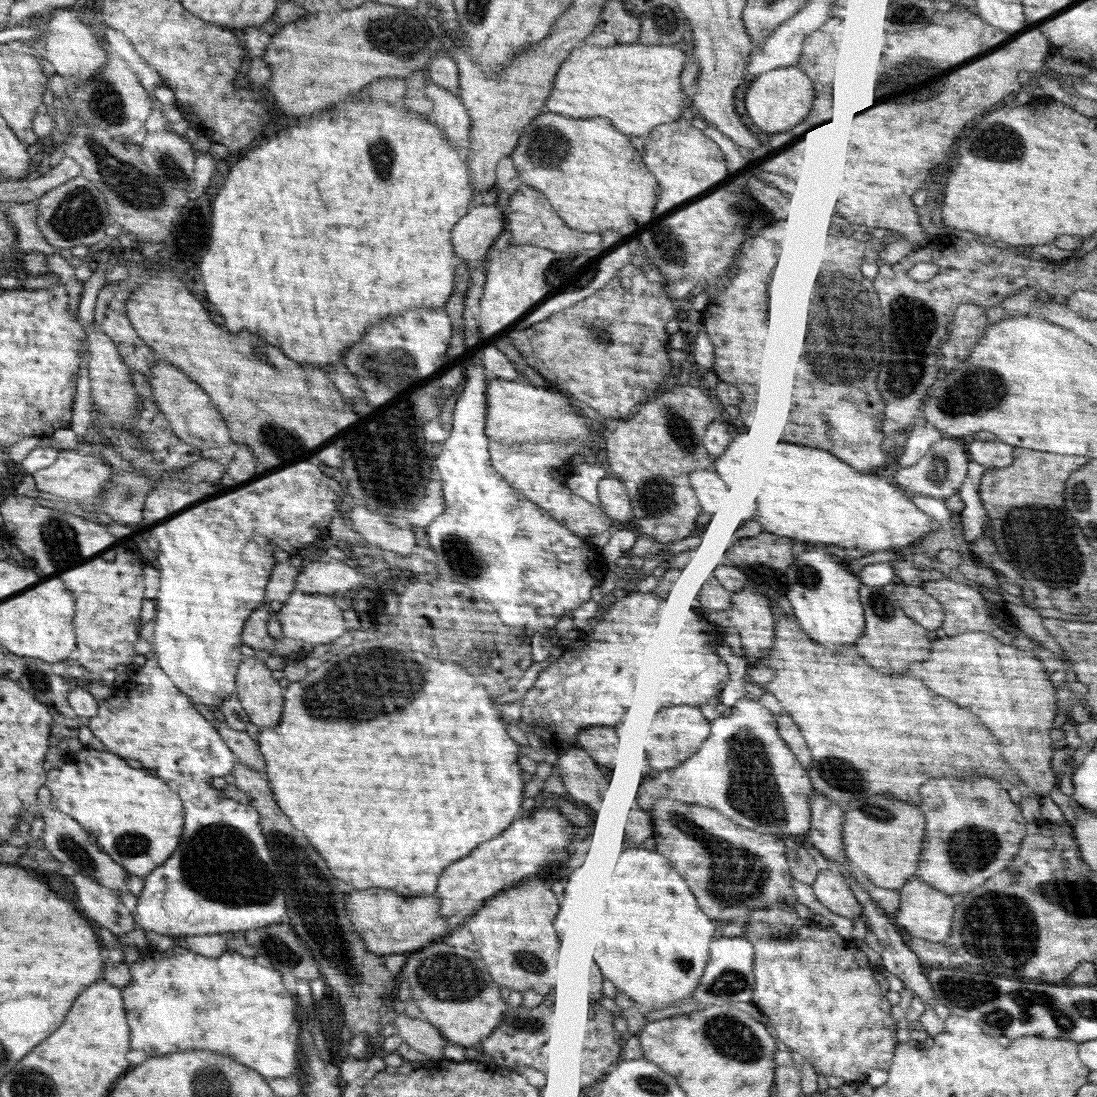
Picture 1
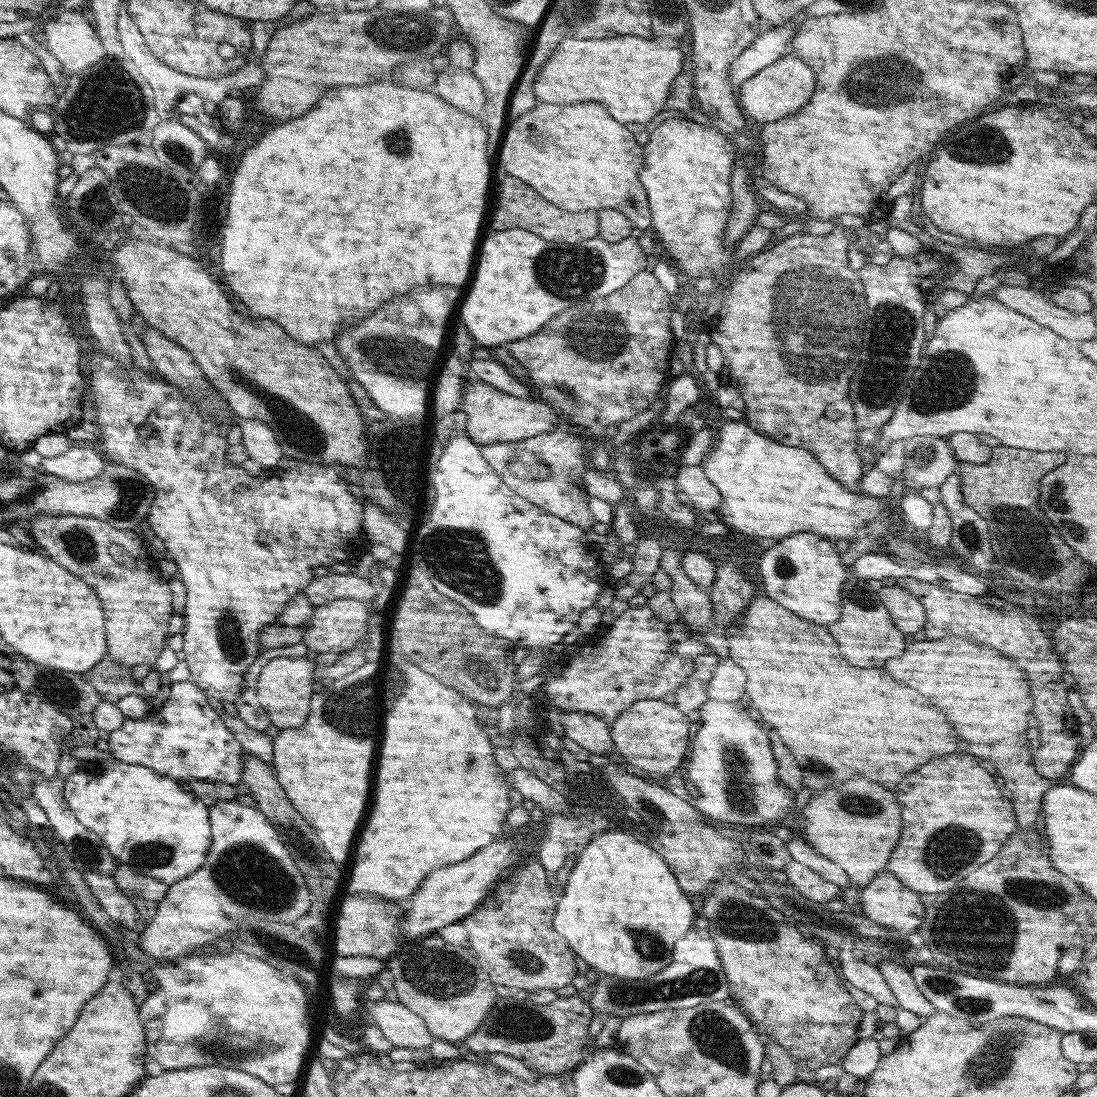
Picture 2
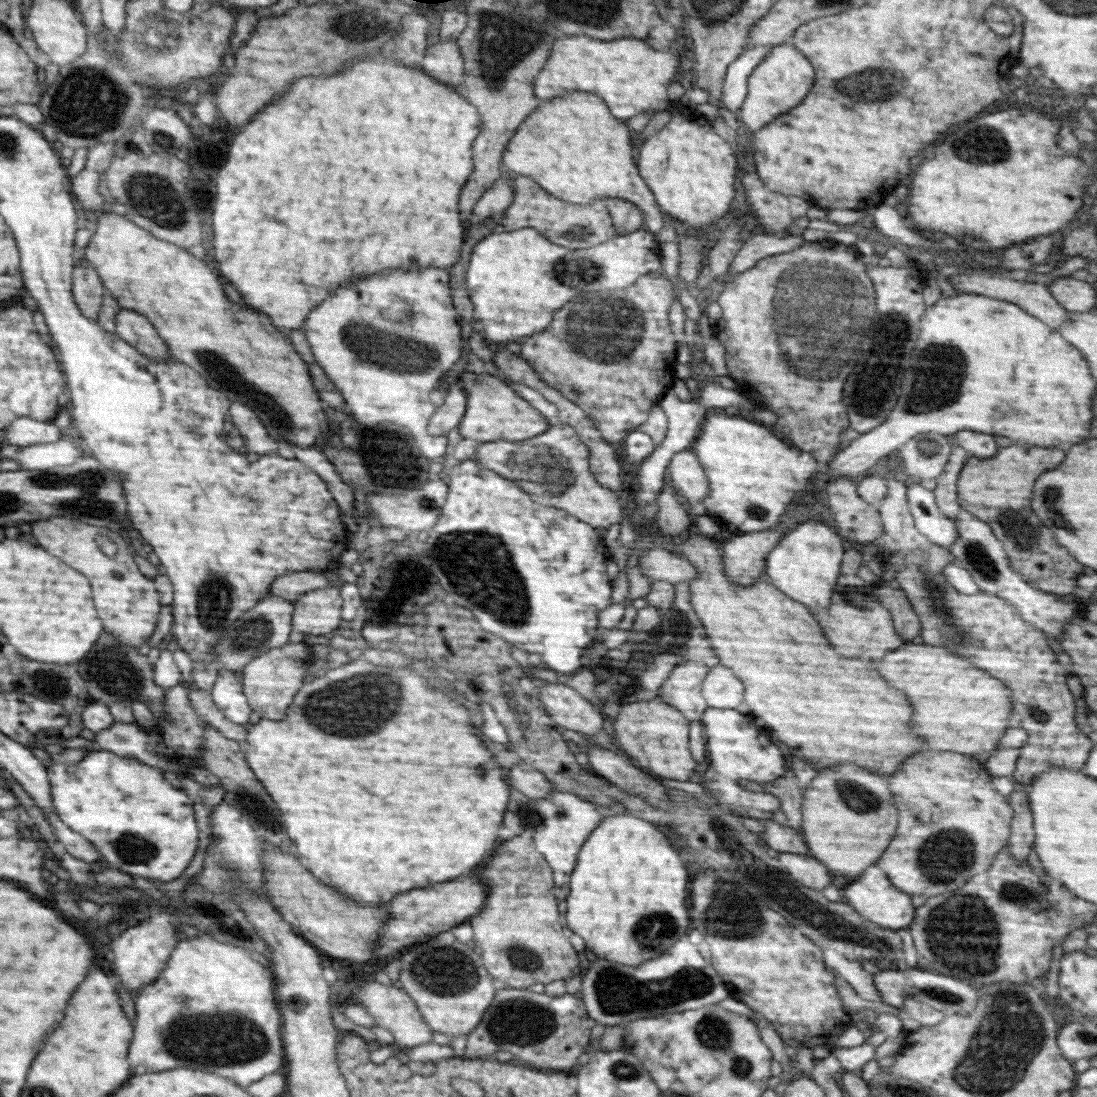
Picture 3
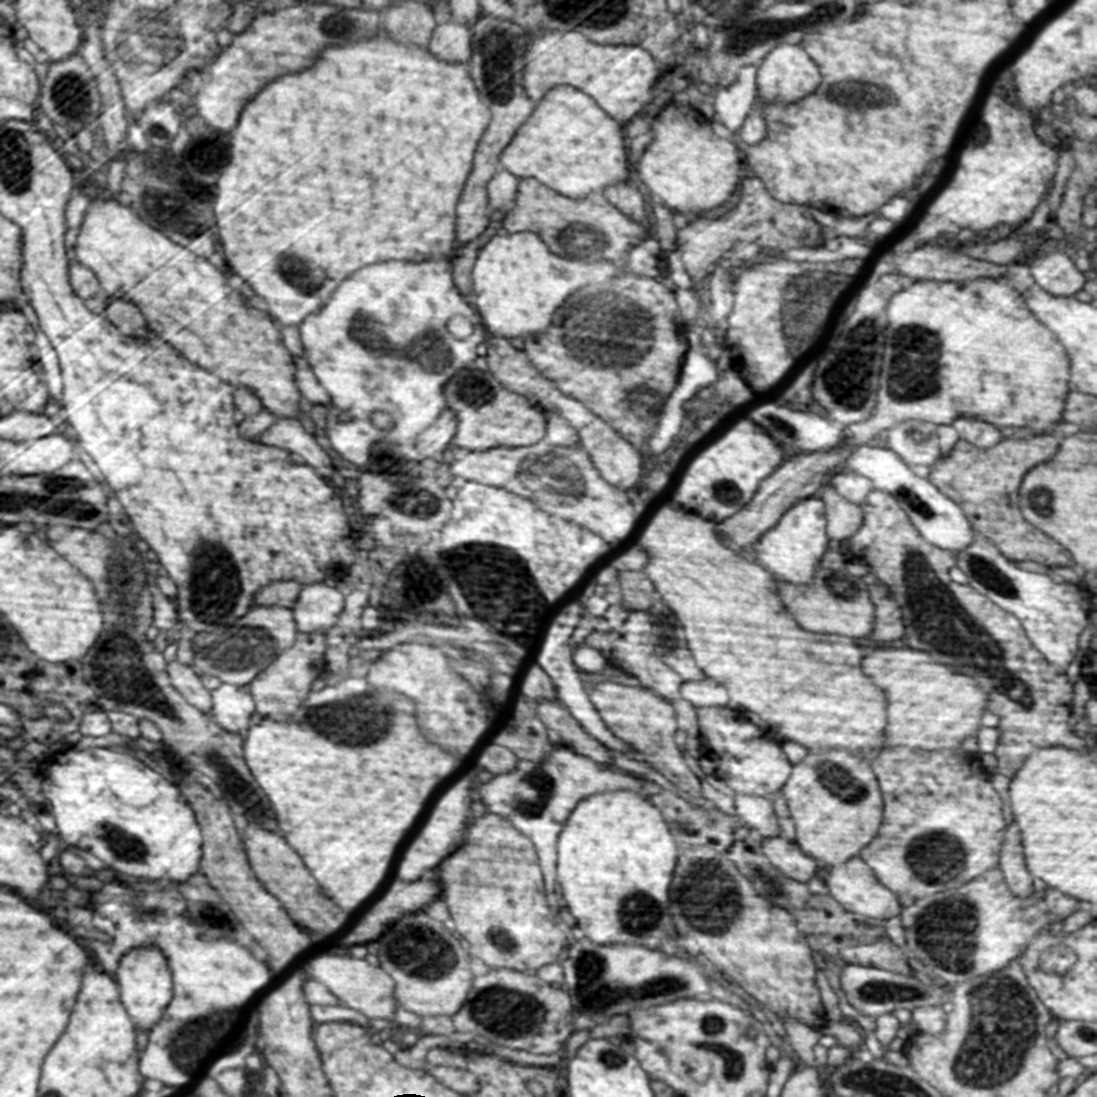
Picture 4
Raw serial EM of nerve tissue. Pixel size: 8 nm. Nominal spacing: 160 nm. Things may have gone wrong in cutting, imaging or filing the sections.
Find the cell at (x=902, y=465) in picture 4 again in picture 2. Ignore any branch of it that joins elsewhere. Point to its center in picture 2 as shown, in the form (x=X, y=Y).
(x=917, y=513)

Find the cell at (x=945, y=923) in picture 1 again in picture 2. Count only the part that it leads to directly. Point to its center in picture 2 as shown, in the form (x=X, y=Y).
(x=886, y=900)

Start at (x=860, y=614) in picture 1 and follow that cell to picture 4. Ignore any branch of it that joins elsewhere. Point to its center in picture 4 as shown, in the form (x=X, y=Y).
(x=792, y=552)

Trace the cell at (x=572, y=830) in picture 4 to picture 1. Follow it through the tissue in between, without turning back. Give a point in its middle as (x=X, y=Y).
(x=650, y=940)

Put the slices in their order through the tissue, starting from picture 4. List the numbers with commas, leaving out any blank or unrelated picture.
4, 3, 2, 1

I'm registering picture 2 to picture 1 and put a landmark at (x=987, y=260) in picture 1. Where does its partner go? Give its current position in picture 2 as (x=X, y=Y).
(x=972, y=262)

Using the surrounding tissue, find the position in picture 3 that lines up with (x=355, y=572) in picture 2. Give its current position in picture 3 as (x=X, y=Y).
(x=339, y=568)

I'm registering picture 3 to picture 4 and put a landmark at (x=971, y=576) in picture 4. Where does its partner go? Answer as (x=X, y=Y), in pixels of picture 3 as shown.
(x=975, y=579)

